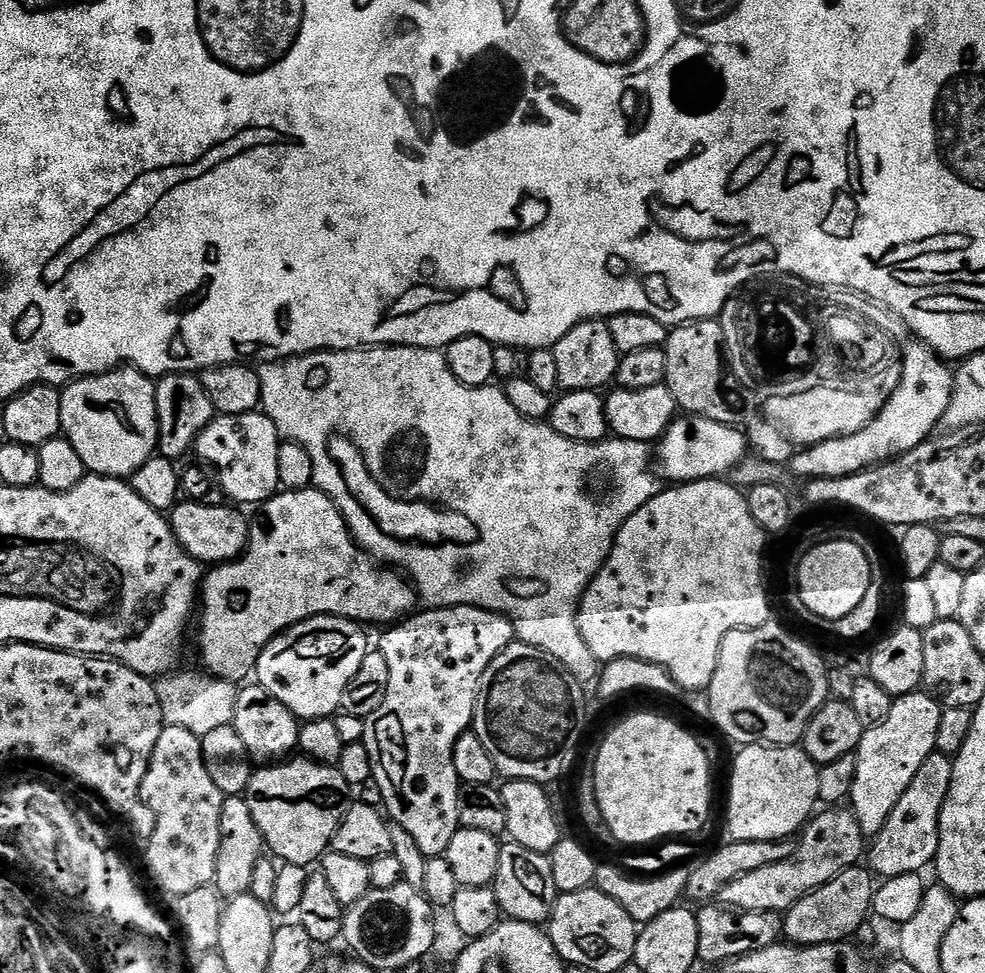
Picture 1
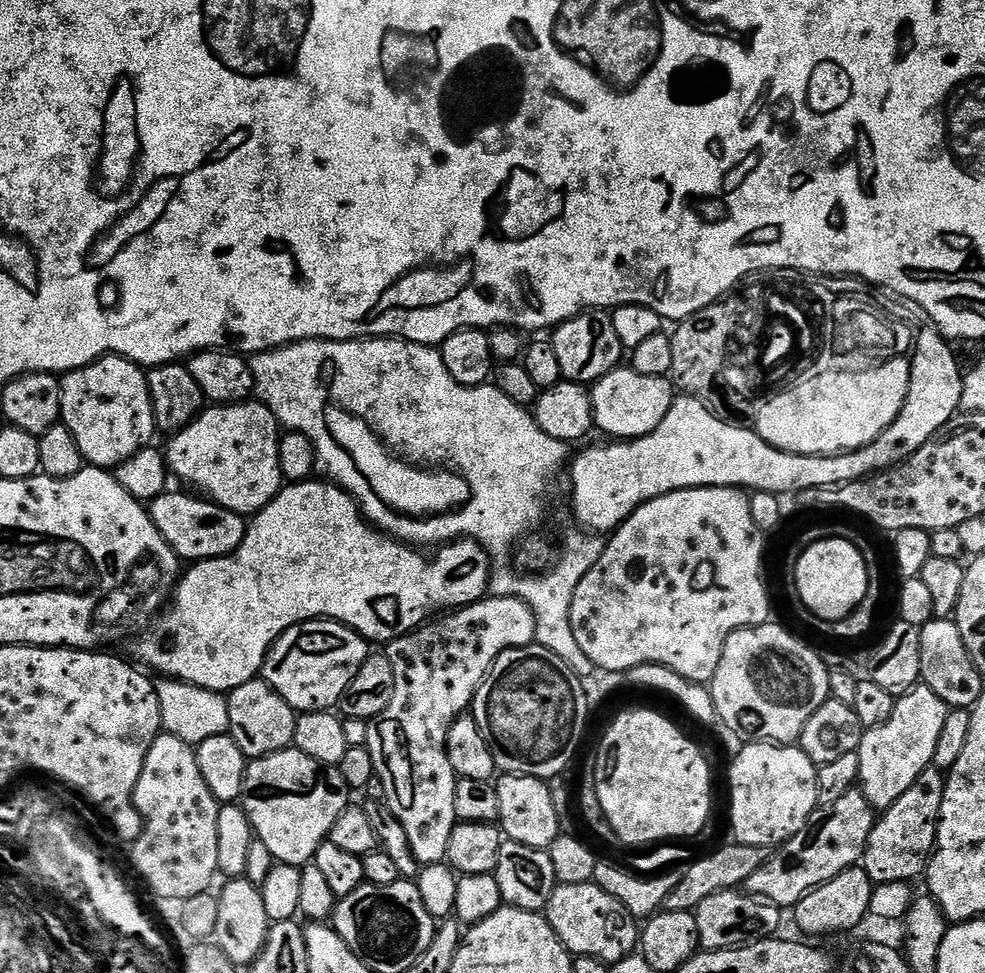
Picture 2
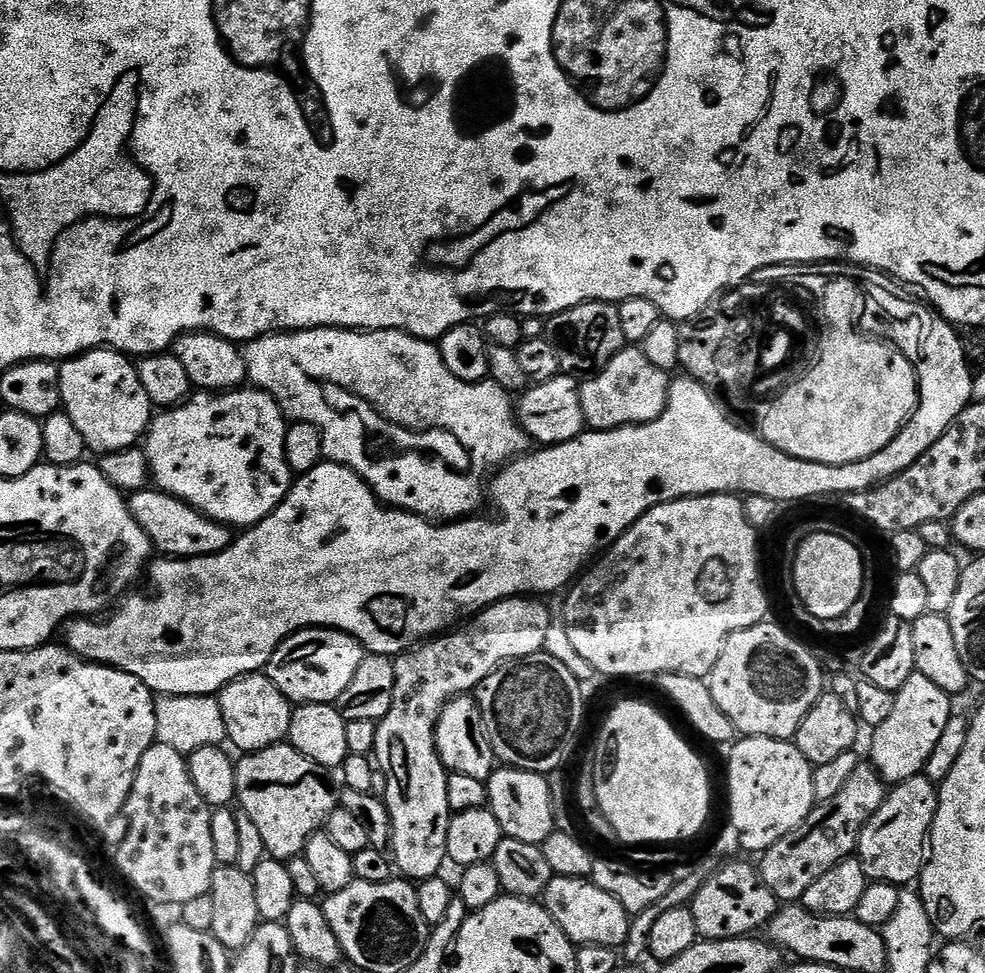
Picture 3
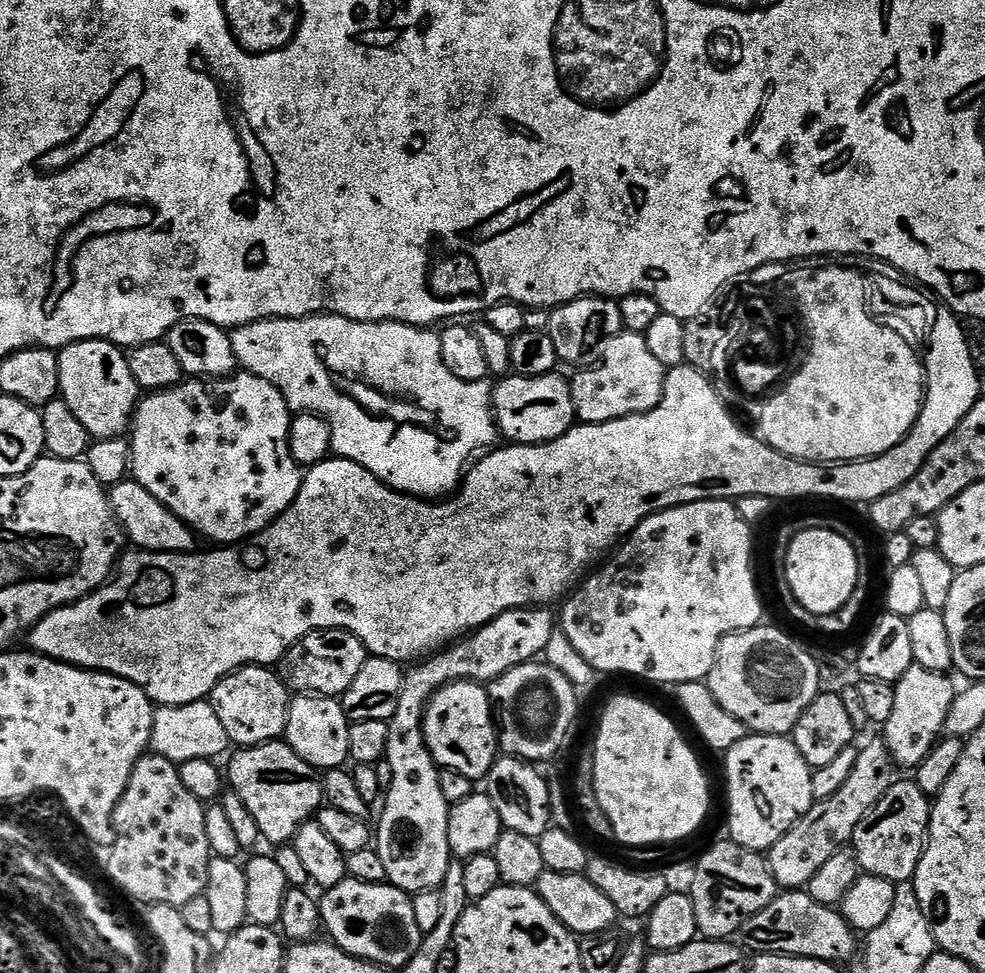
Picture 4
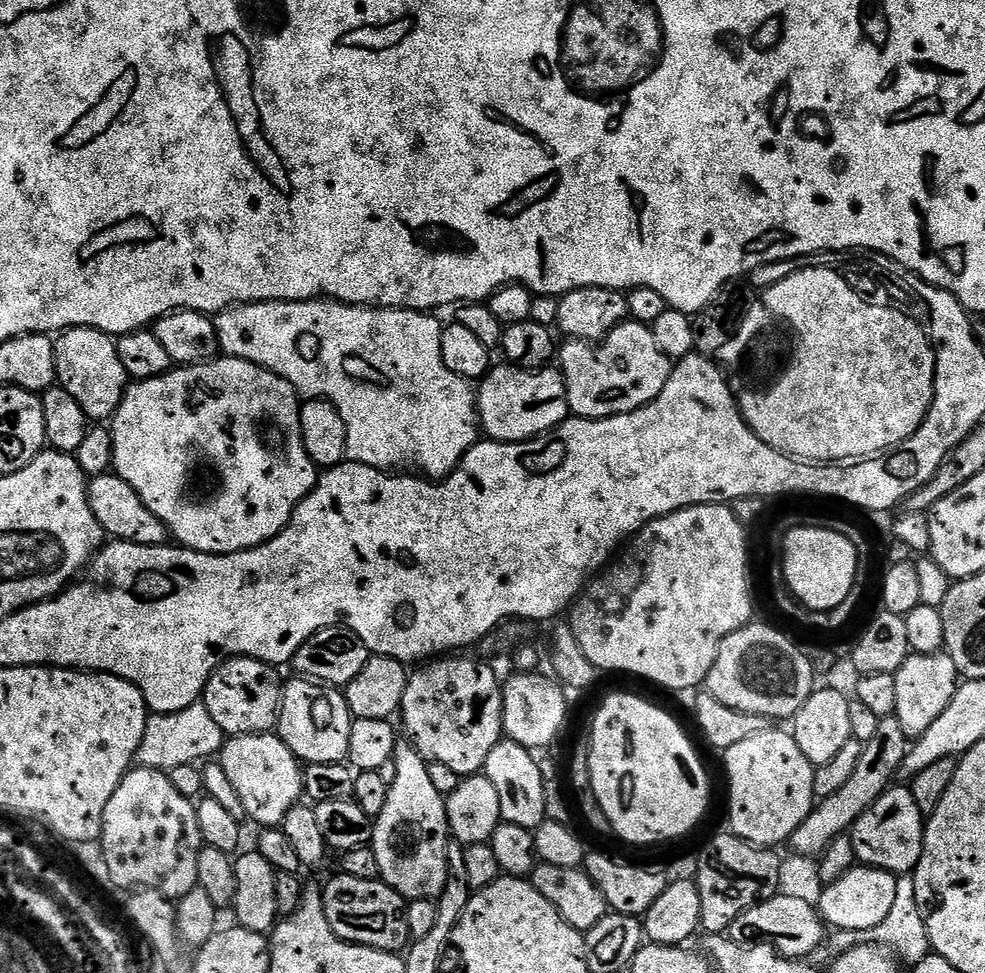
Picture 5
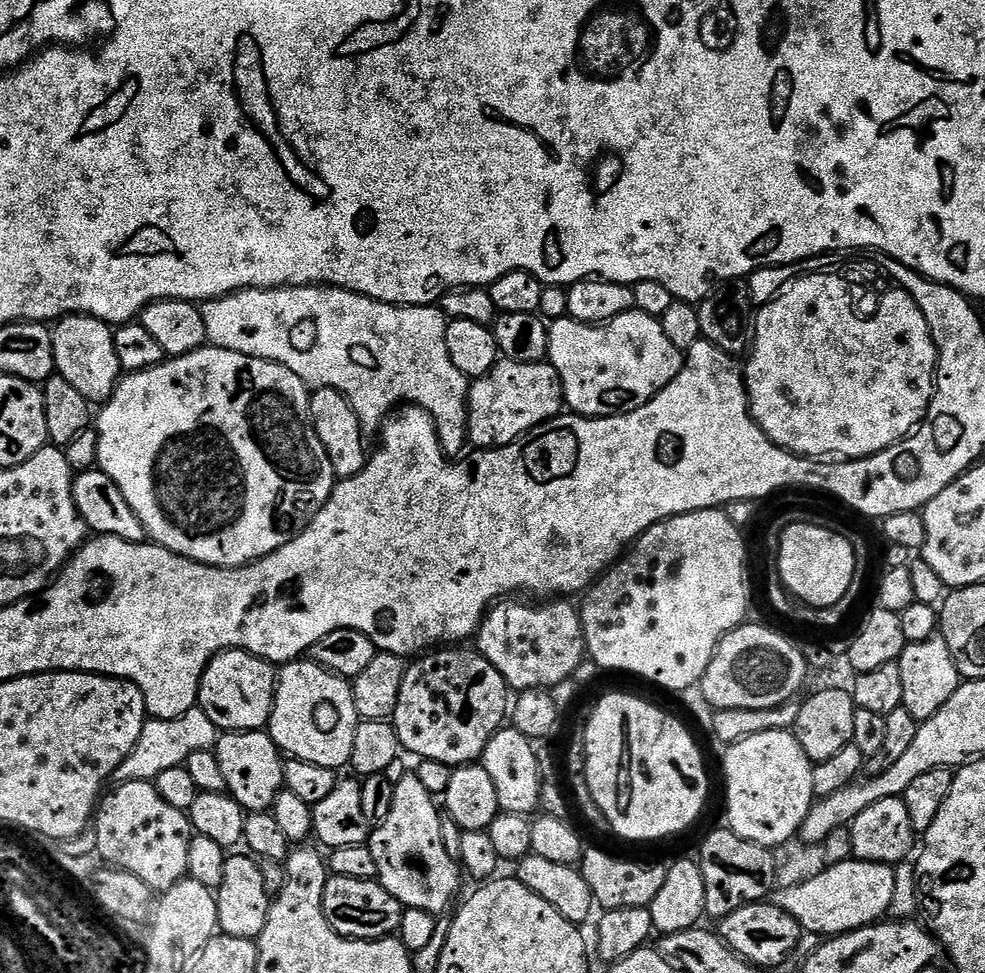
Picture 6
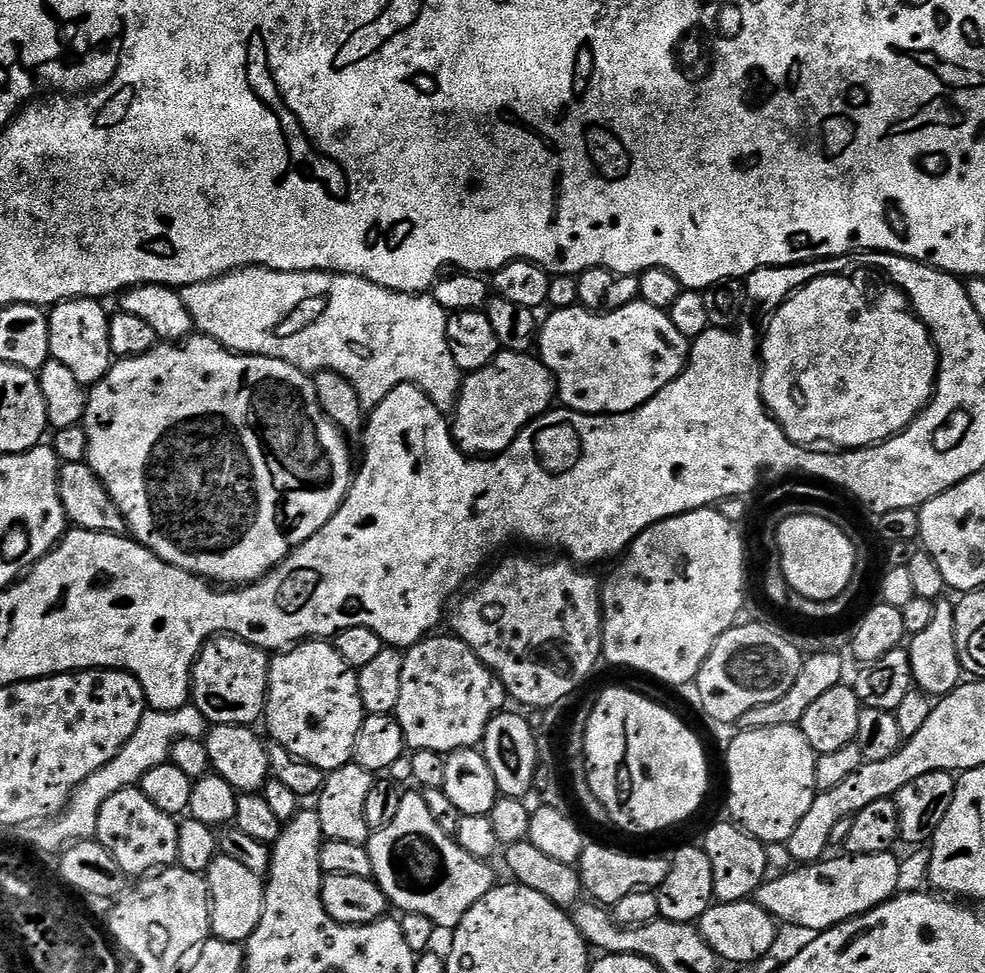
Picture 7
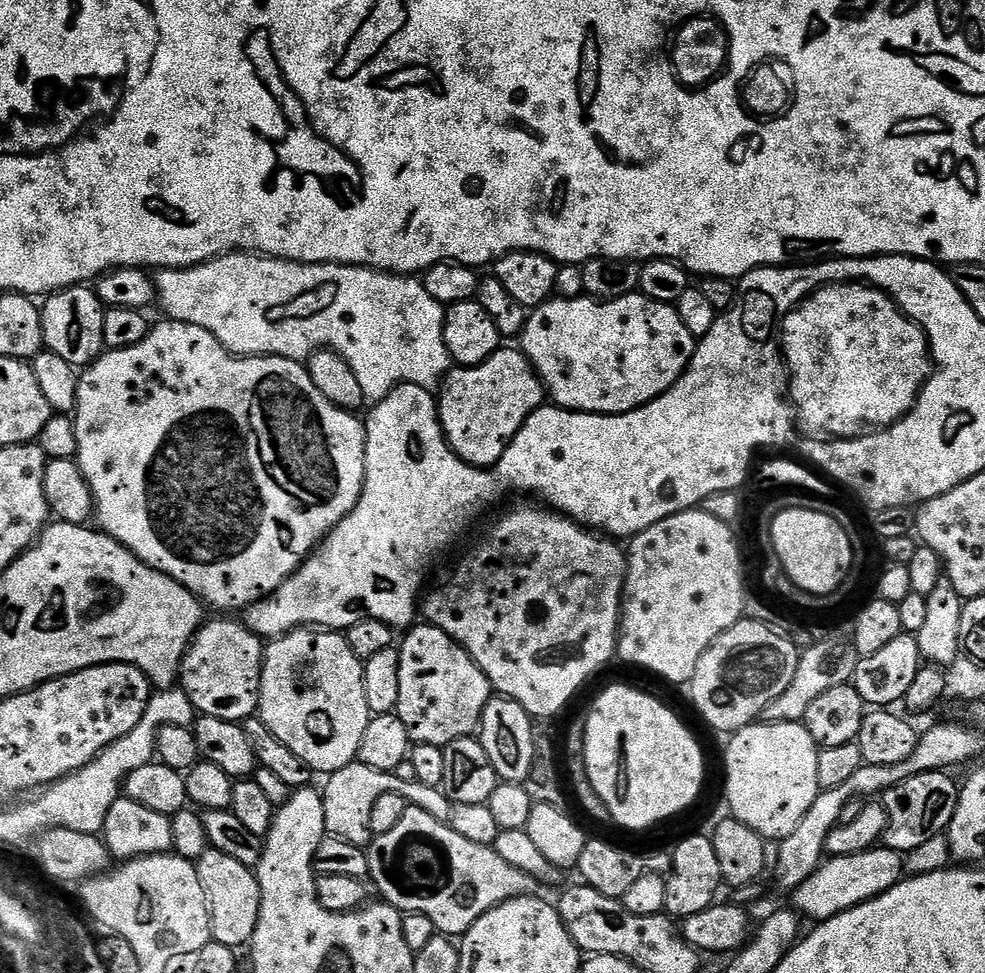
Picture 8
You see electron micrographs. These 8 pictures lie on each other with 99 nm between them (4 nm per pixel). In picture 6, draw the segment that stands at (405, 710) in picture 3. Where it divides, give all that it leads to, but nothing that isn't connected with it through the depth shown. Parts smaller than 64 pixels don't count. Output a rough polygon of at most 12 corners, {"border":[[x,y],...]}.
{"border":[[416,775],[367,843],[381,886],[444,914],[462,868]]}

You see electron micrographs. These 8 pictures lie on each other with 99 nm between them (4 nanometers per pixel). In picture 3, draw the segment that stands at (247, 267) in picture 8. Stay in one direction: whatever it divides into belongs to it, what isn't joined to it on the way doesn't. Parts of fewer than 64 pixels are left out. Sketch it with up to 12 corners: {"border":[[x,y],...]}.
{"border":[[273,332],[247,383],[390,508],[471,517],[513,397],[408,332]]}

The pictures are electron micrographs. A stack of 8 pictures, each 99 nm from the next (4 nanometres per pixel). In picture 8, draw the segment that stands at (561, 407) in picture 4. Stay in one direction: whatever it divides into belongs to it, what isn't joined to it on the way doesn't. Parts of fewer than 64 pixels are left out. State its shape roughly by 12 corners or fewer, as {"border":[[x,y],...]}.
{"border":[[501,346],[453,367],[440,425],[475,468],[500,461],[545,386]]}

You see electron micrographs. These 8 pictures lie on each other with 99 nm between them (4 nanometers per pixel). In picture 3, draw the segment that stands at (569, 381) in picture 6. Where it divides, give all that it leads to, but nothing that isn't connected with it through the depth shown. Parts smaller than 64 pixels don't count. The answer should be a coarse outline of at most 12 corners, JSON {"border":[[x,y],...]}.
{"border":[[625,346],[580,384],[597,432],[649,424],[666,410],[669,373]]}

